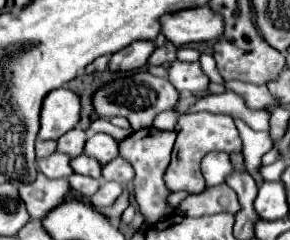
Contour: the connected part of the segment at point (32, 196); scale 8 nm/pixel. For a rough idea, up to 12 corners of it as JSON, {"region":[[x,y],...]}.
{"region":[[65,178],[19,184],[21,200],[35,220],[43,220],[73,192]]}

